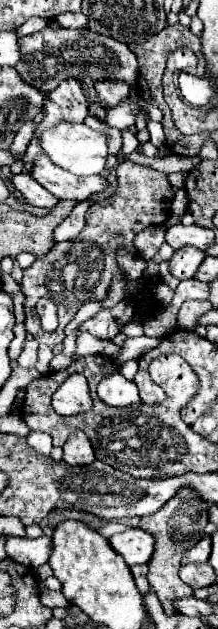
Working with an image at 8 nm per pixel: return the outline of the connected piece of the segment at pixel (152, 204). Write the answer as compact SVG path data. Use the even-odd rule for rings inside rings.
M121 162L117 166L117 182L117 192L111 198L89 206L89 210L85 212L85 228L79 232L77 240L55 244L23 274L21 292L25 294L25 328L41 344L61 344L65 338L65 326L73 320L77 310L85 302L103 300L107 296L111 278L115 274L123 276L115 260L115 250L119 246L127 246L133 250L133 238L137 232L169 218L169 208L175 194L171 192L167 174L141 164ZM41 296L51 298L59 306L59 328L51 334L41 330L41 322L35 310L35 304Z

